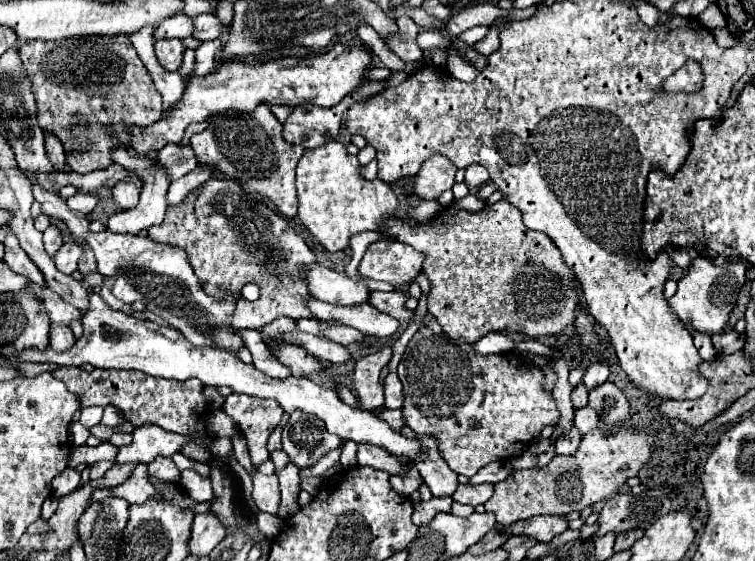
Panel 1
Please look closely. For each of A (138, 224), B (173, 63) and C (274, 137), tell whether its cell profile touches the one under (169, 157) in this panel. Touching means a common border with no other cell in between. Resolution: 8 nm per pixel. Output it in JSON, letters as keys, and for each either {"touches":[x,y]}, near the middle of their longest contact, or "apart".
{"A":{"touches":[162,168]},"B":"apart","C":{"touches":[194,153]}}

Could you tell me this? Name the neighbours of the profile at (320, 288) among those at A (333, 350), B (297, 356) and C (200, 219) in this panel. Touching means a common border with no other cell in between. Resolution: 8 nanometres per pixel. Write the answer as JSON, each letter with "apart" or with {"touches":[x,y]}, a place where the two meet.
{"A":"apart","B":"apart","C":{"touches":[304,281]}}

